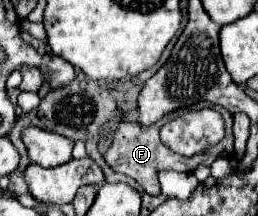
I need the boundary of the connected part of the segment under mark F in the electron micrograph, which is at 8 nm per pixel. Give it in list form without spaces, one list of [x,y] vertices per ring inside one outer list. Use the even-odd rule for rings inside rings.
[[[219,107],[219,111],[221,111],[221,115],[223,115],[223,119],[225,119],[227,135],[225,135],[225,139],[221,141],[221,145],[215,145],[215,147],[209,149],[209,151],[197,153],[197,155],[193,155],[193,157],[181,157],[181,155],[173,153],[171,149],[163,147],[163,143],[161,143],[161,139],[159,139],[159,129],[161,129],[161,123],[163,123],[163,121],[169,121],[169,115],[163,117],[159,123],[155,123],[155,125],[151,125],[151,127],[143,127],[143,125],[139,125],[139,123],[135,123],[135,121],[123,119],[123,121],[119,123],[117,131],[115,131],[113,145],[111,145],[109,151],[105,153],[105,161],[107,161],[107,165],[109,165],[113,171],[123,173],[123,175],[135,179],[135,181],[145,189],[145,193],[149,193],[149,195],[159,195],[159,191],[161,191],[161,189],[159,189],[159,179],[157,179],[159,171],[165,171],[165,169],[167,169],[167,171],[185,171],[185,173],[191,173],[197,165],[211,165],[211,163],[213,163],[217,157],[221,157],[221,155],[223,155],[223,157],[231,157],[231,153],[233,153],[233,133],[231,133],[233,115],[231,115],[227,109],[223,109],[223,107]]]

